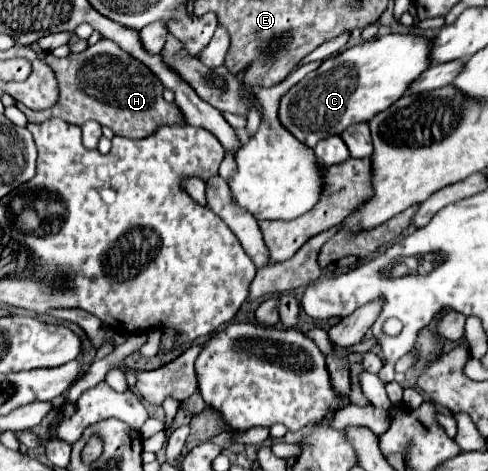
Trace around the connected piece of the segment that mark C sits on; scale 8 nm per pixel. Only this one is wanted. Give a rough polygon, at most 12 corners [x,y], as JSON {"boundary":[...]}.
{"boundary":[[422,35],[348,47],[280,101],[302,143],[398,101],[432,65]]}

